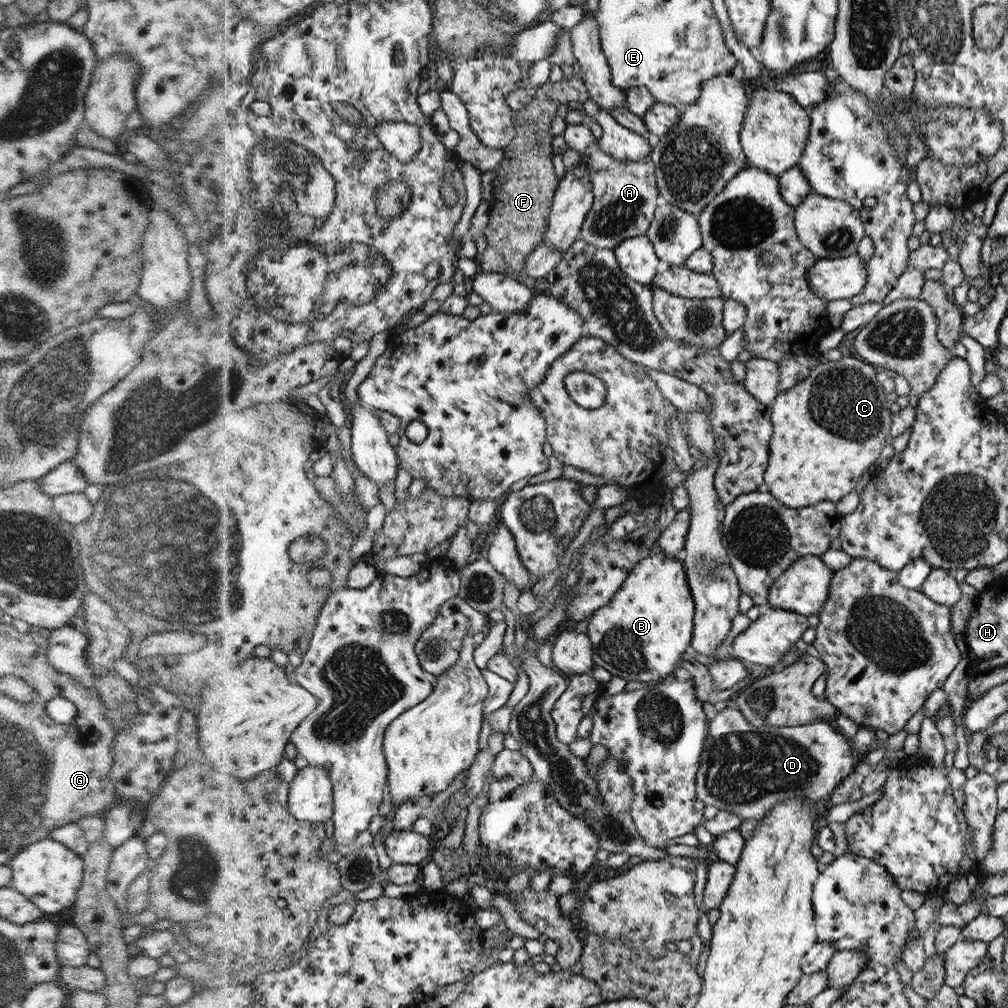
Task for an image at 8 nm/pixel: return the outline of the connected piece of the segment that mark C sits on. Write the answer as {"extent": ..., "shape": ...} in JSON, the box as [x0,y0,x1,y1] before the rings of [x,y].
{"extent":[764,357,890,508],"shape":[[[855,357],[821,360],[796,386],[770,404],[773,433],[764,483],[780,504],[802,508],[824,500],[838,502],[854,490],[860,476],[886,446],[890,402],[870,363]]]}

